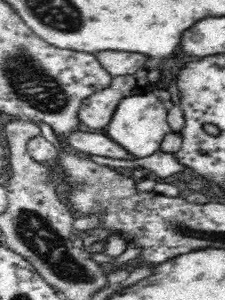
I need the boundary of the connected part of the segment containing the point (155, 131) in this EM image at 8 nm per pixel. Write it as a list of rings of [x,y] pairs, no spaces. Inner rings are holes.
[[[156,92],[143,95],[123,97],[112,115],[111,121],[105,127],[105,134],[138,158],[147,157],[161,151],[161,143],[165,135],[172,130],[167,123],[168,105],[159,100]]]

